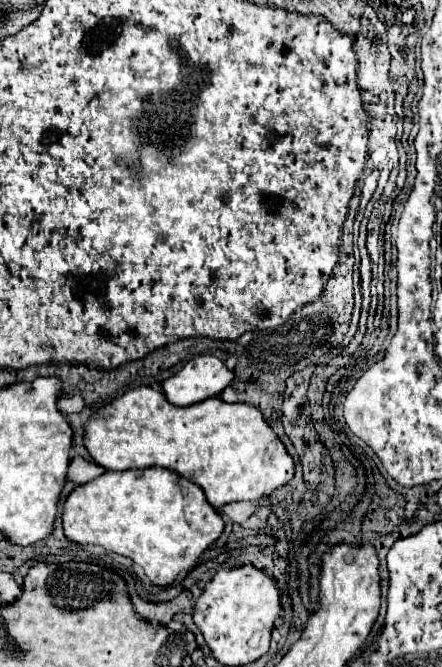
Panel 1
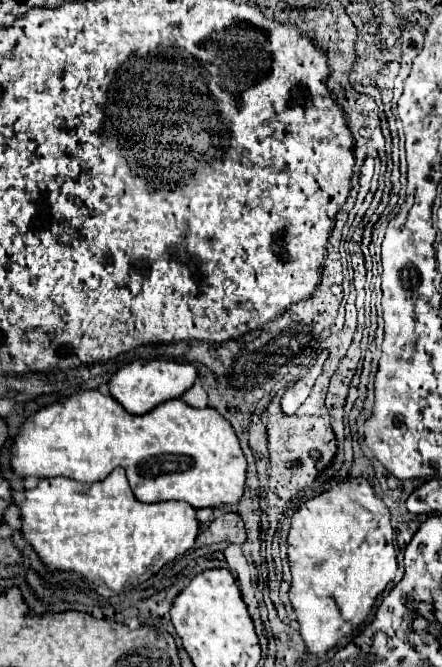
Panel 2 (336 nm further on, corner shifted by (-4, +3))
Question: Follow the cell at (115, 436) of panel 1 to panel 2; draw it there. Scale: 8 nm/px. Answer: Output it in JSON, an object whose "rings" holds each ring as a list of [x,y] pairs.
{"rings":[[[98,390],[76,392],[64,402],[54,402],[34,412],[14,436],[10,454],[10,468],[22,478],[66,476],[78,482],[100,482],[120,466],[126,470],[136,500],[148,504],[164,500],[184,500],[192,508],[236,504],[242,498],[246,480],[246,460],[230,424],[216,410],[190,408],[178,398],[162,402],[142,416],[134,416],[128,414],[112,396],[104,396]]]}

